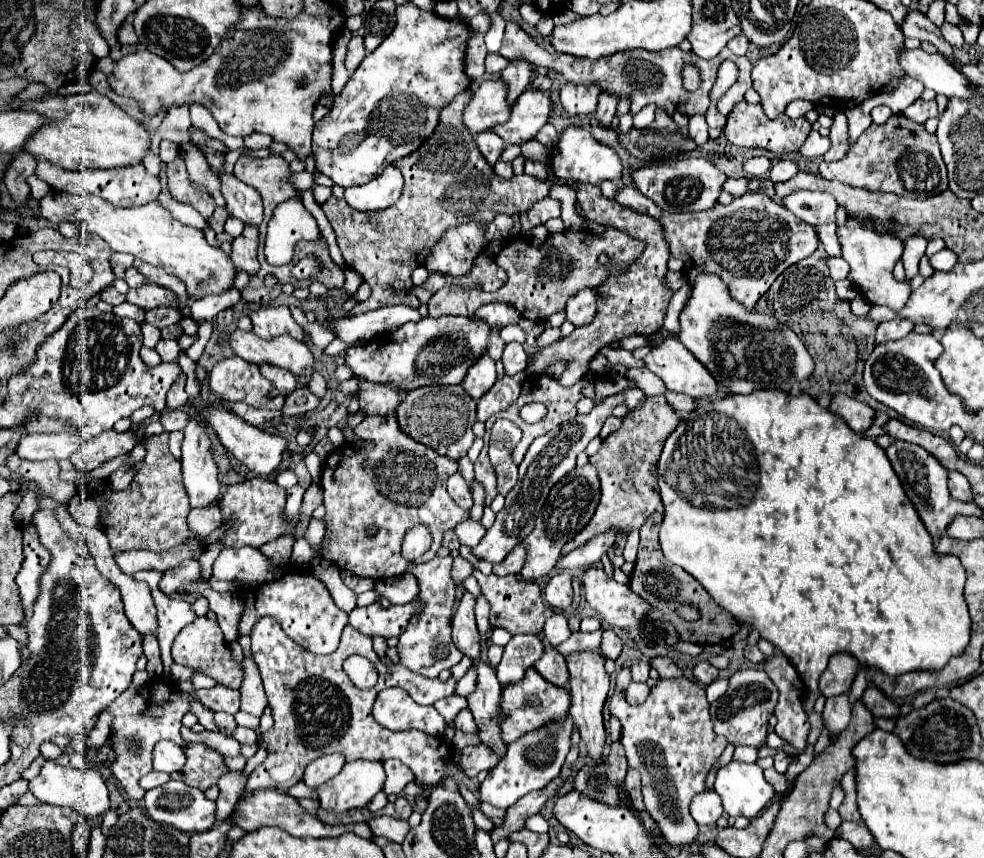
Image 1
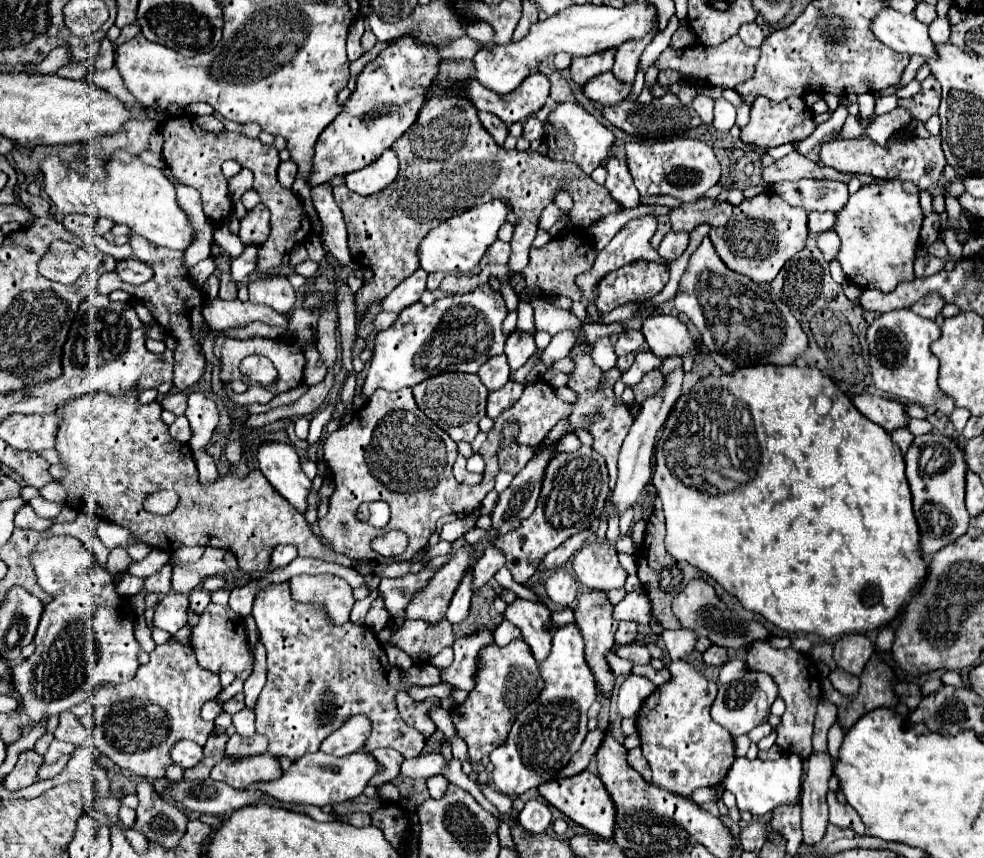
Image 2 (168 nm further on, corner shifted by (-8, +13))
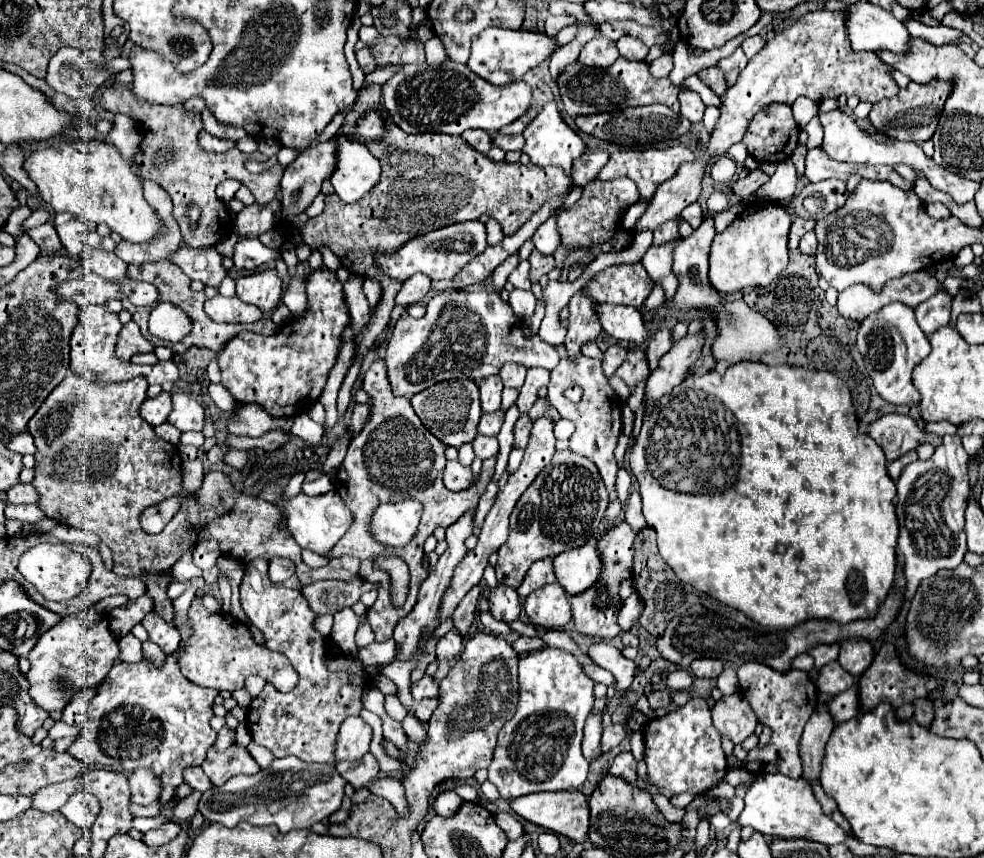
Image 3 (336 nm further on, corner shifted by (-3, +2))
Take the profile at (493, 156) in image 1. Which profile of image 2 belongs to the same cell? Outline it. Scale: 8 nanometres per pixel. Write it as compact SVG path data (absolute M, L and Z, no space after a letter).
M478 112L478 118L484 124L484 128L492 134L492 138L496 140L496 144L502 146L504 140L506 140L506 136L508 136L508 126L502 120L496 120L496 116L492 116L490 112Z

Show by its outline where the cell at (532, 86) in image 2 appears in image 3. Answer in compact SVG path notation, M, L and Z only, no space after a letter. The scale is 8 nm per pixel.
M445 61L441 65L403 65L383 85L383 107L389 119L409 133L461 135L467 129L495 133L519 119L531 105L531 87L523 81L495 87L475 75L467 65Z

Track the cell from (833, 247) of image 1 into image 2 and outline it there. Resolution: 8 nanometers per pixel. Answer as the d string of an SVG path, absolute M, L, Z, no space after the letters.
M810 212L808 214L808 228L812 234L832 230L834 224L836 224L836 216L832 212Z

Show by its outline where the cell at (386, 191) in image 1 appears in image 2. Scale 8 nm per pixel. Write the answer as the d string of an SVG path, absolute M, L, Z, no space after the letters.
M386 150L370 166L346 174L346 186L360 196L370 196L388 188L396 180L398 170L400 170L398 156L392 150Z

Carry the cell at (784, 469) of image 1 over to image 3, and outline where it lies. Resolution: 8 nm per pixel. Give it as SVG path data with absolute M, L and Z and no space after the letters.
M739 361L723 373L717 369L705 375L689 373L681 385L663 395L655 407L643 415L641 433L635 437L629 451L629 471L639 483L643 501L643 517L657 533L659 553L683 583L691 583L723 605L743 611L761 625L791 629L807 619L831 619L849 623L855 619L871 619L879 603L887 597L895 575L895 547L899 525L895 517L893 497L895 483L885 469L881 447L859 429L859 419L851 401L851 391L843 379L831 371L809 371L791 365L765 365L757 361Z

